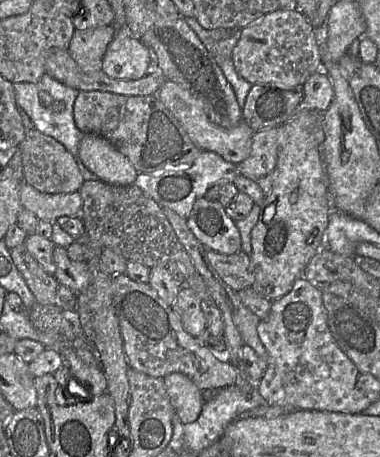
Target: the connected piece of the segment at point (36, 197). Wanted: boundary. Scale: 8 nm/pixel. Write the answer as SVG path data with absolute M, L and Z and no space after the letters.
M23 182L19 195L22 207L31 211L40 221L56 222L63 216L81 218L83 199L79 192L48 194Z

